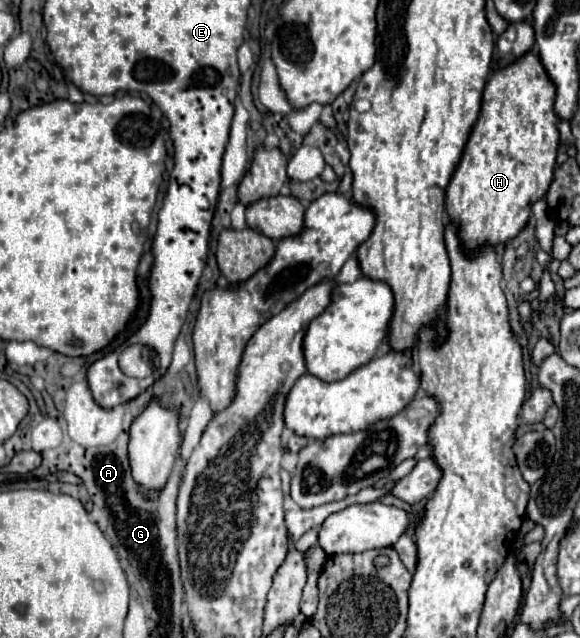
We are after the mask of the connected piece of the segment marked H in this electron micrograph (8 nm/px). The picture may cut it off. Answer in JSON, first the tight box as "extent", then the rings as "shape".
{"extent":[445,51,559,251],"shape":[[[533,51],[491,73],[479,119],[445,197],[449,219],[459,225],[459,235],[469,251],[485,243],[499,245],[513,239],[527,225],[531,205],[547,193],[559,147],[553,99],[555,85]]]}

